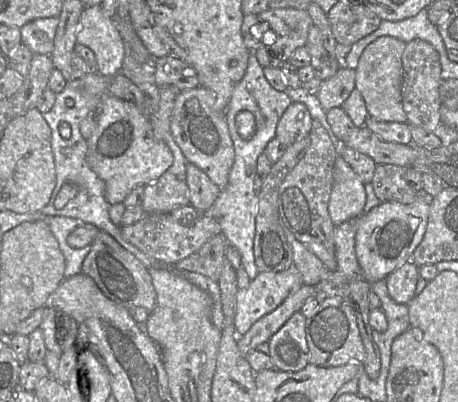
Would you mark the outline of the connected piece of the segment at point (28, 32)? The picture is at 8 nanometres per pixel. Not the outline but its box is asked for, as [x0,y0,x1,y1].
[20,17,59,55]

